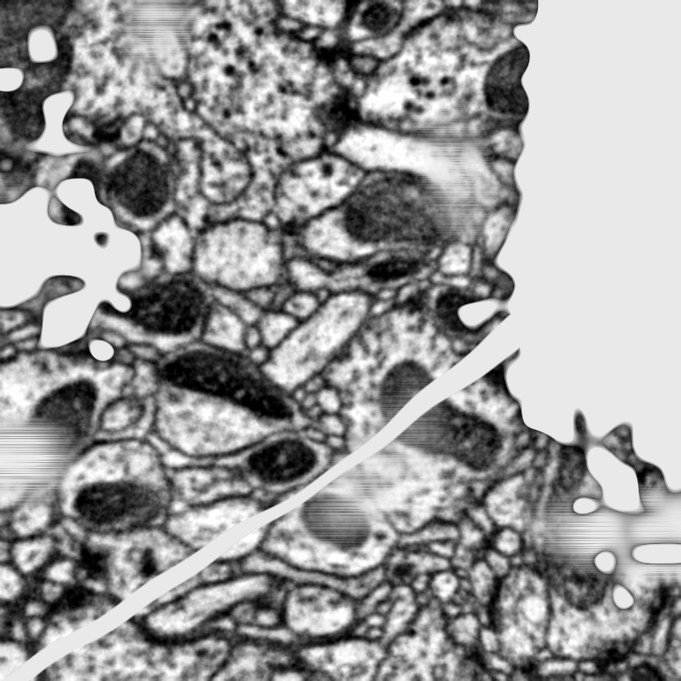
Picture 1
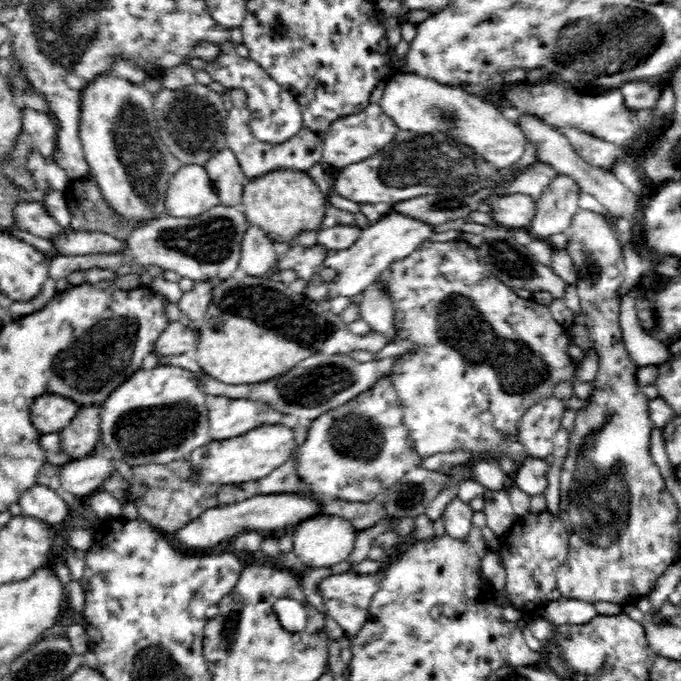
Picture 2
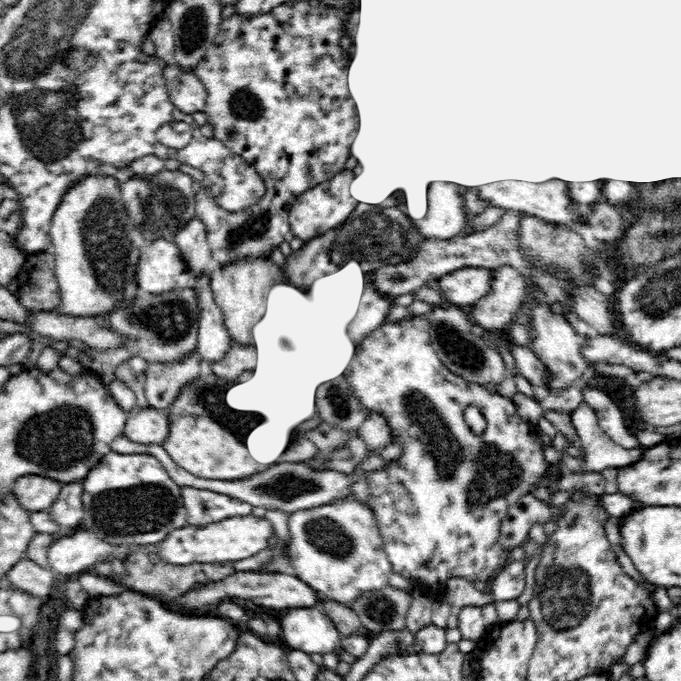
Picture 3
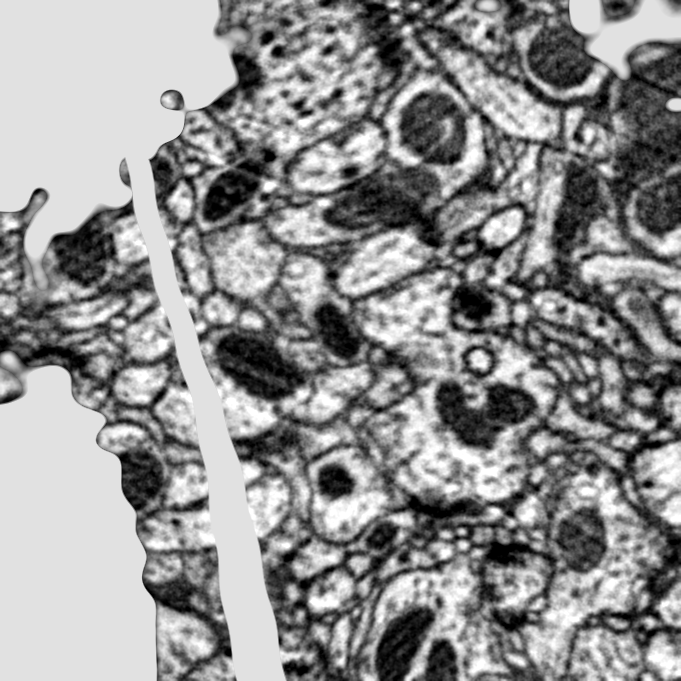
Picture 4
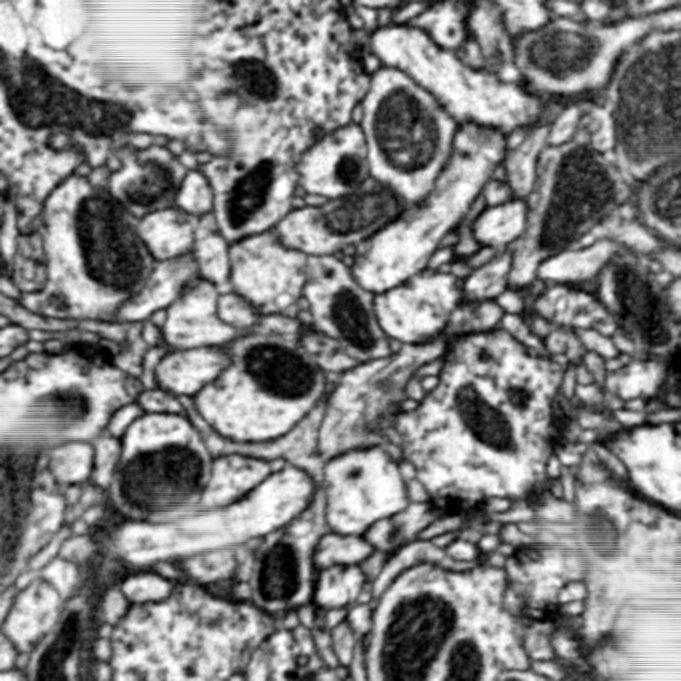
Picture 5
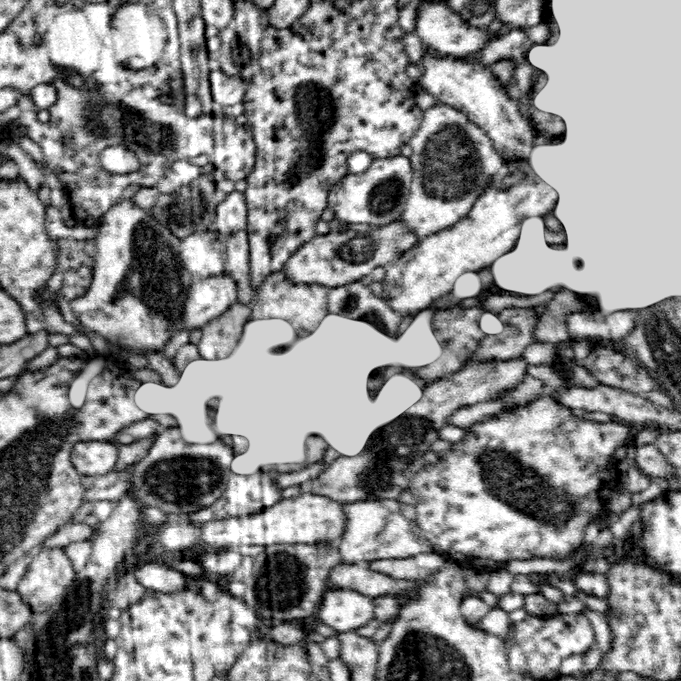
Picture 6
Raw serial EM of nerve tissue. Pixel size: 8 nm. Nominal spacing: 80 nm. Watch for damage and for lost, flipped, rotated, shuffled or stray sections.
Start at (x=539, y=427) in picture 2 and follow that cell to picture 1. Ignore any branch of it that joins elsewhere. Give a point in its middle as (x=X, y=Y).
(x=508, y=506)

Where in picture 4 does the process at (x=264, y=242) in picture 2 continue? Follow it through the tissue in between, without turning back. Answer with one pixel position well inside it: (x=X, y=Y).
(x=189, y=255)

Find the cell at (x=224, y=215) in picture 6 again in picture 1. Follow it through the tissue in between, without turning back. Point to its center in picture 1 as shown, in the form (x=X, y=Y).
(x=174, y=241)

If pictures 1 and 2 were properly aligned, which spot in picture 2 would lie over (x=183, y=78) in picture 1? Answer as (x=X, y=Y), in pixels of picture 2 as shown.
(x=242, y=25)

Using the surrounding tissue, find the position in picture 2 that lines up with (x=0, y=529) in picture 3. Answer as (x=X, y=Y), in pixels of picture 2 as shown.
(x=19, y=450)

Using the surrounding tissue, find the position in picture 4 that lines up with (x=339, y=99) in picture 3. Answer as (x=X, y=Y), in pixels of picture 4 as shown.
(x=346, y=46)

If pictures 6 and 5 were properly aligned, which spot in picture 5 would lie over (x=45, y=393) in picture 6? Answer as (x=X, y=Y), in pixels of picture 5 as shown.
(x=21, y=391)

